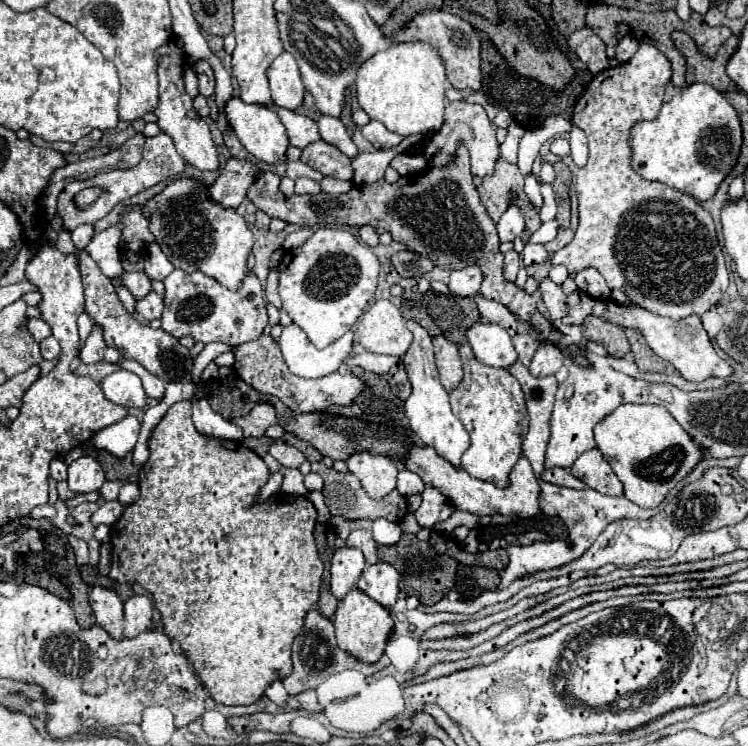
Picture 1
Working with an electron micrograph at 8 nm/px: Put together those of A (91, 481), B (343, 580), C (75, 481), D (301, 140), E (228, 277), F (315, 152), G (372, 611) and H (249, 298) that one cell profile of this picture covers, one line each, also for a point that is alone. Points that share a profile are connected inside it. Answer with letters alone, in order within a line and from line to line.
A C
B
D
E
F
G
H

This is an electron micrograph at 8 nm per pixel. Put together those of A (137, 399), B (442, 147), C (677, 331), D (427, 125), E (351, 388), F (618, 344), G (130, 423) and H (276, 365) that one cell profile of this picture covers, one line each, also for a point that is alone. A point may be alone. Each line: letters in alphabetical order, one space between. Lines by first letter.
A
B
C
D
E H
F
G

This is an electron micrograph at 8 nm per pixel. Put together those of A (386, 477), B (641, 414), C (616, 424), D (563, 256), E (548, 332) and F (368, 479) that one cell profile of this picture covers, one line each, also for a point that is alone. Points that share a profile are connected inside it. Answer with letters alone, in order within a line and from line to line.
A F
B C
D
E

